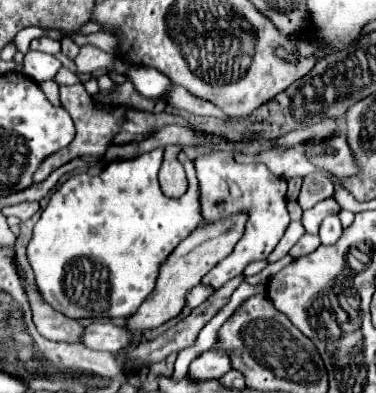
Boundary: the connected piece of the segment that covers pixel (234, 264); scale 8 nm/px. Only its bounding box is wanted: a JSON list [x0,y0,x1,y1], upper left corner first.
[194,151,290,289]

